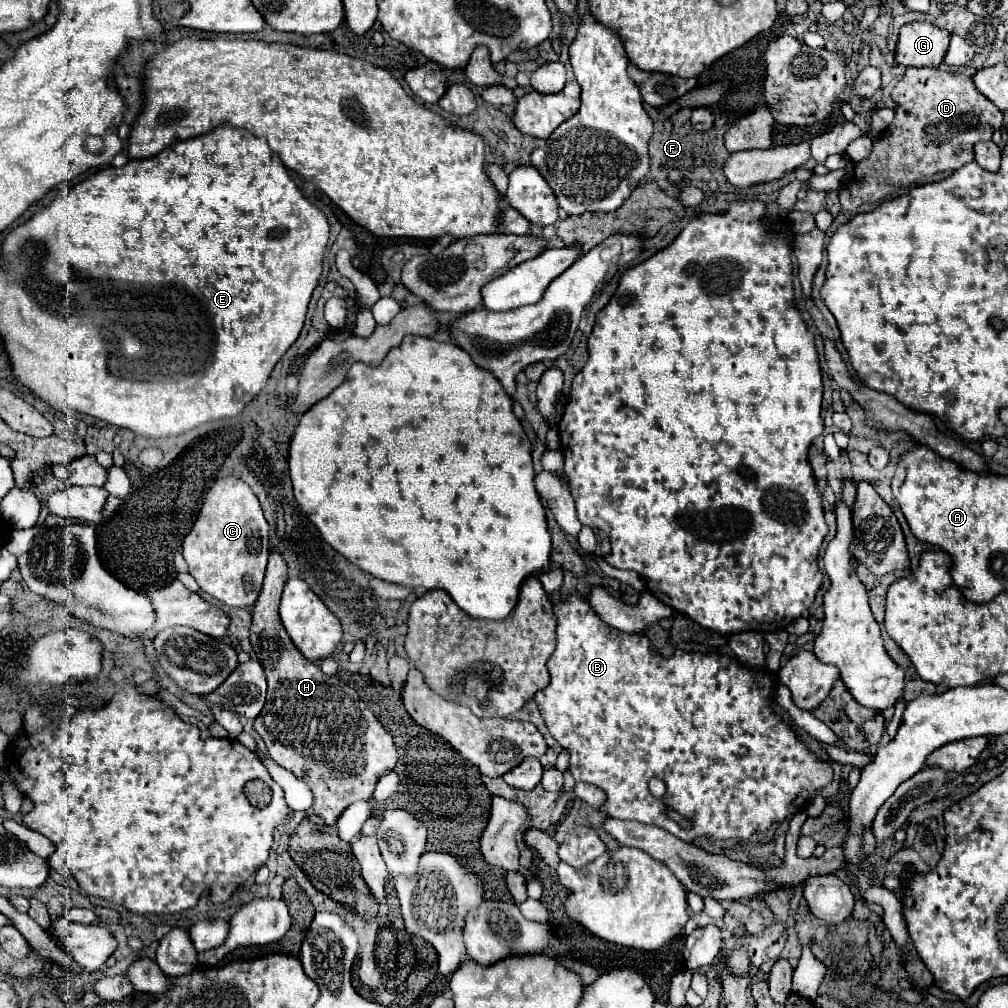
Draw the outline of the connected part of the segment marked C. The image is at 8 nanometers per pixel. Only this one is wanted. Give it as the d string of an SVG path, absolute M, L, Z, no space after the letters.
M218 479L204 497L194 527L182 543L182 555L202 591L230 607L254 605L270 555L268 523L252 489L236 479Z

